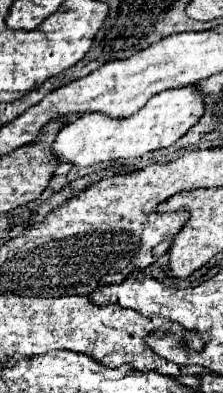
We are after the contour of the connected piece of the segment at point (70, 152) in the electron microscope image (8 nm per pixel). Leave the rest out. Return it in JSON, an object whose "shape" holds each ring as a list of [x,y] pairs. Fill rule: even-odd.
{"shape":[[[176,88],[154,94],[148,104],[128,118],[106,118],[104,114],[82,114],[68,124],[56,136],[52,146],[52,154],[60,164],[72,164],[76,168],[88,168],[100,162],[116,162],[138,158],[146,152],[154,152],[160,148],[168,148],[178,138],[182,138],[190,126],[202,116],[202,96],[192,88]]]}

